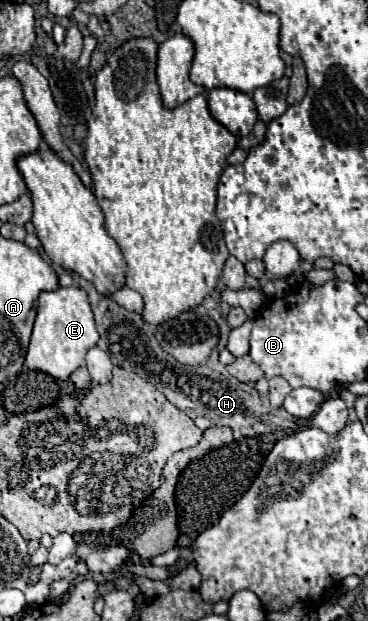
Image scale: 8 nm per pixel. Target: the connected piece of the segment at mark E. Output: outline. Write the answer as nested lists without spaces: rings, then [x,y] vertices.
[[[59,287],[55,291],[43,291],[37,305],[37,319],[25,363],[29,369],[67,379],[75,369],[85,365],[85,353],[99,341],[87,293],[79,287]]]

